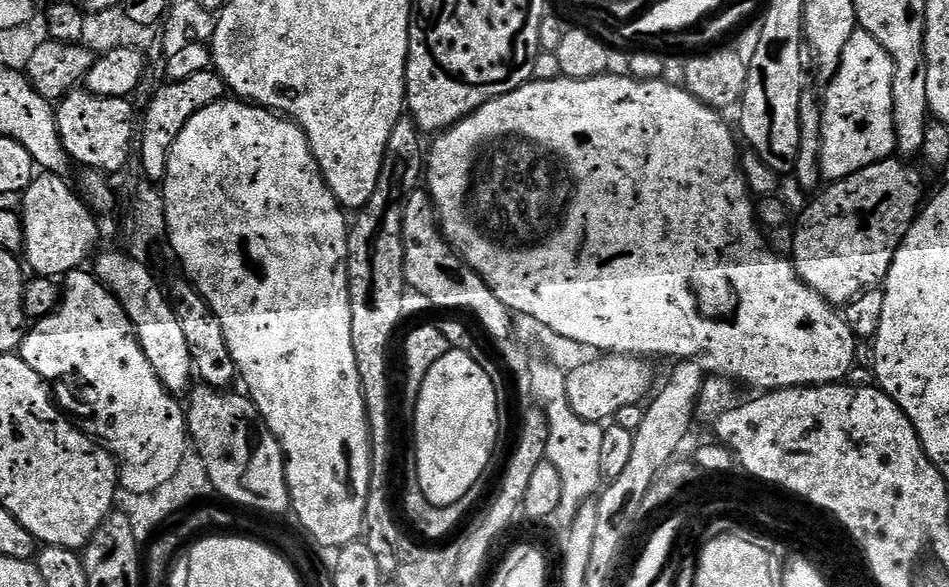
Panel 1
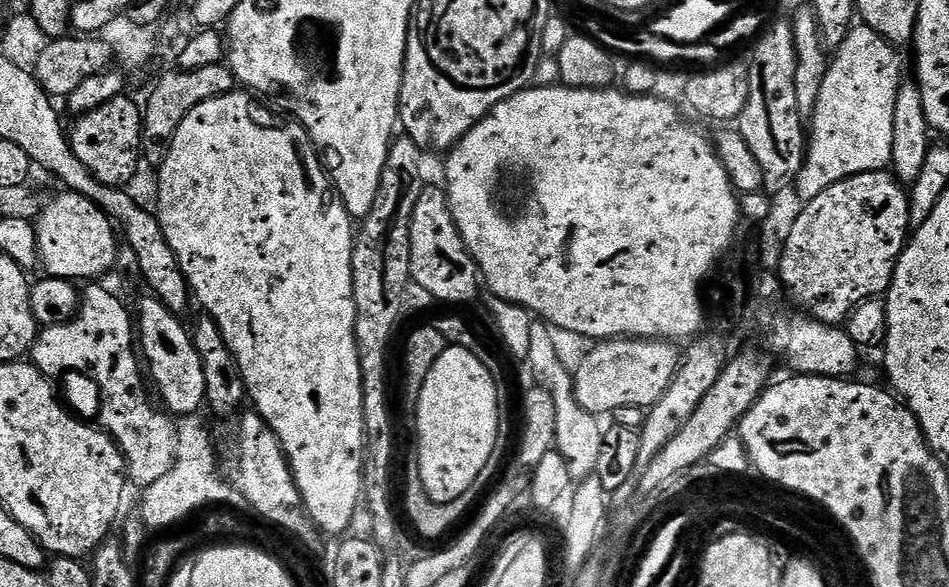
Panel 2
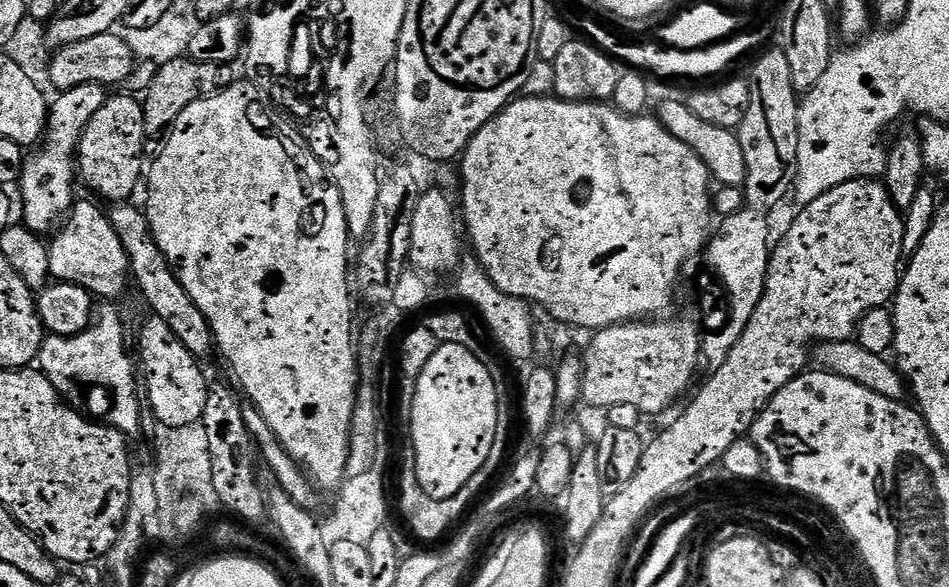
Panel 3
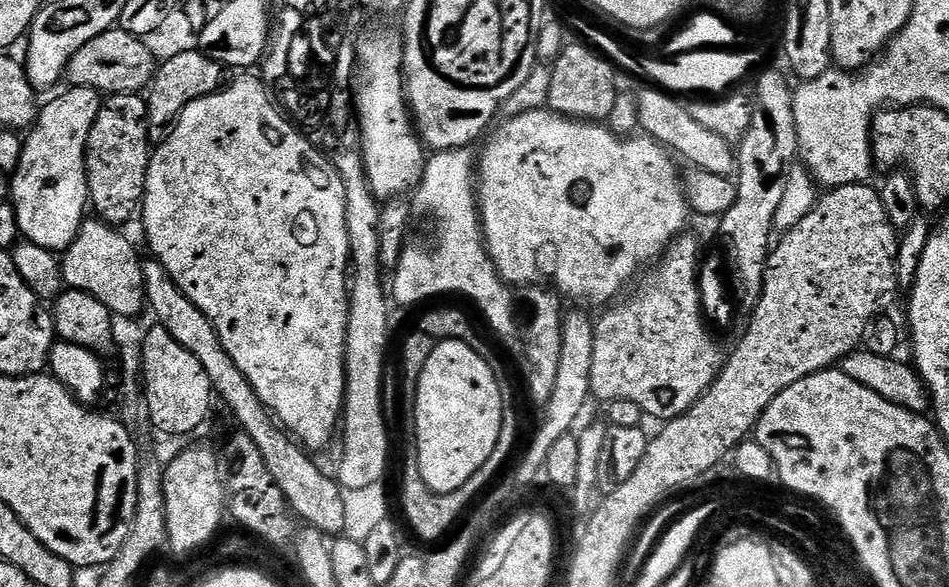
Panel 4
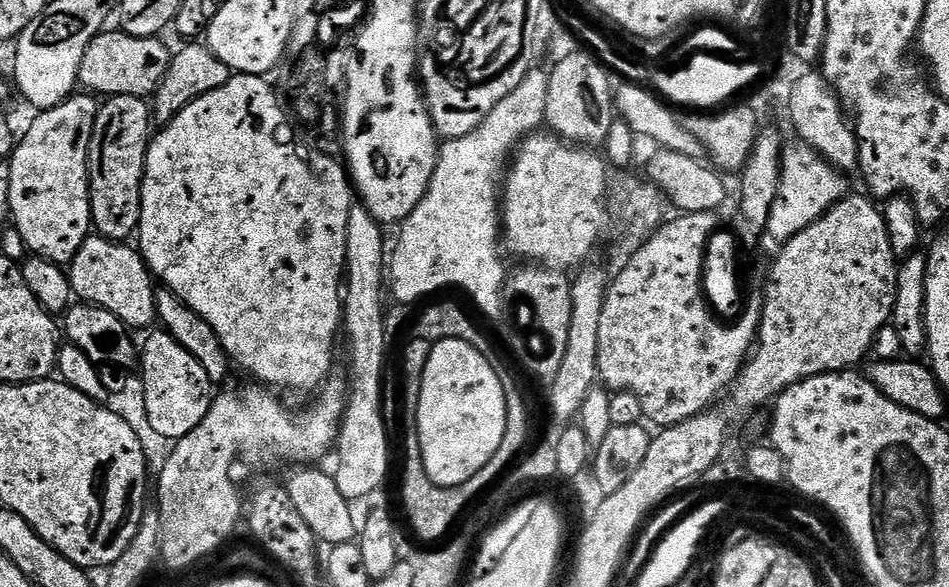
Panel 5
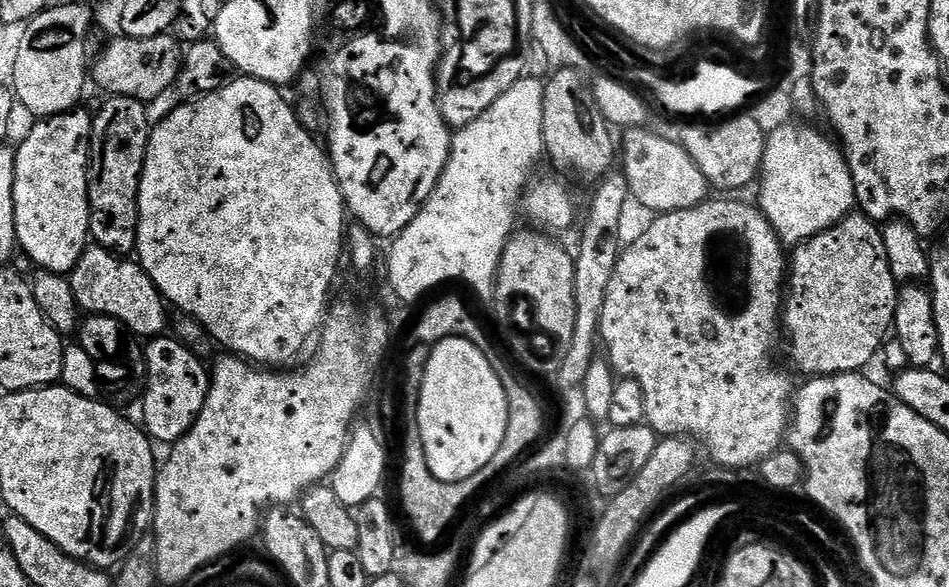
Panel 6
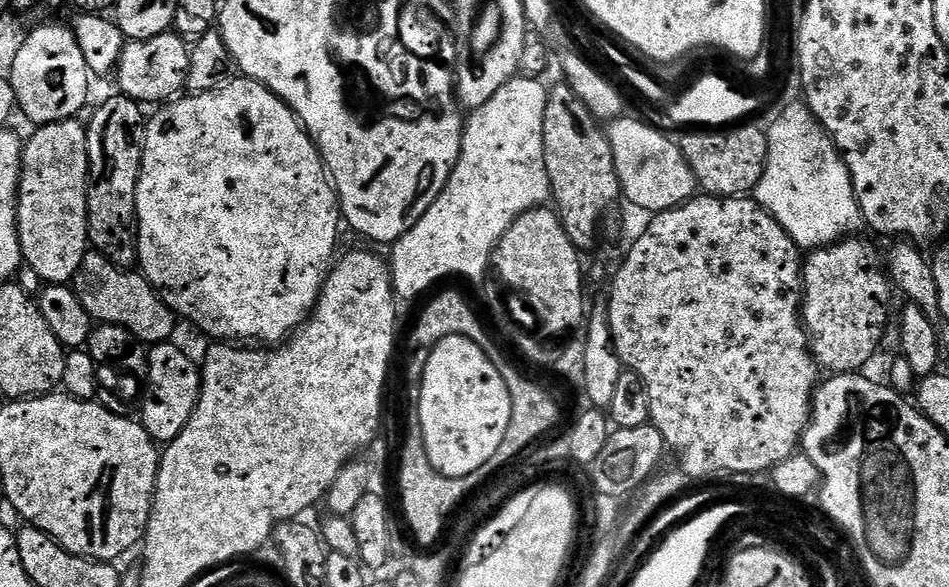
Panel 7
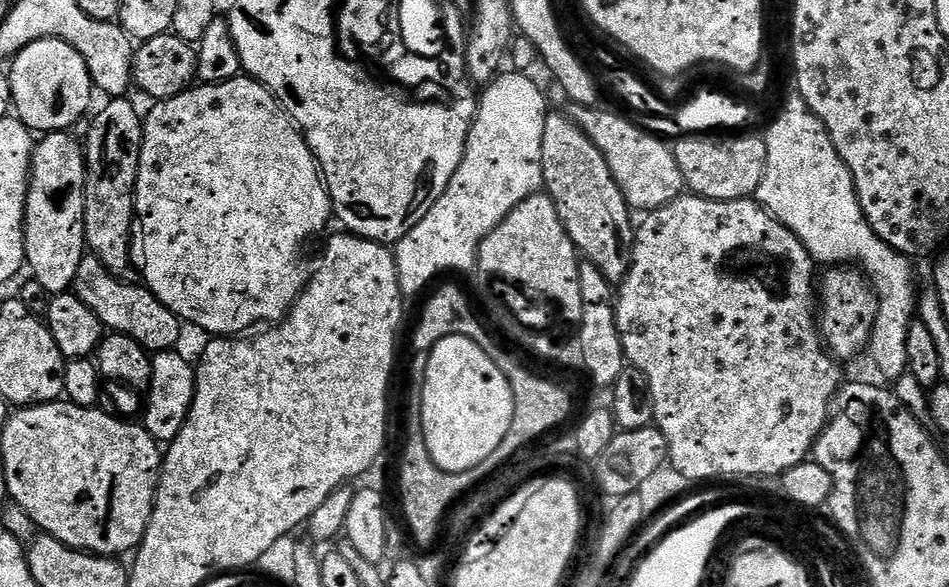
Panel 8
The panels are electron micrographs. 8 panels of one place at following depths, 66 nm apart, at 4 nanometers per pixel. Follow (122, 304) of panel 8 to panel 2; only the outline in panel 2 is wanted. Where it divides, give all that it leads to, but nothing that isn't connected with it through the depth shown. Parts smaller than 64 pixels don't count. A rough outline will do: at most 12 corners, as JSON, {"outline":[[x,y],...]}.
{"outline":[[60,190],[35,217],[43,271],[96,282],[118,232],[90,198]]}

